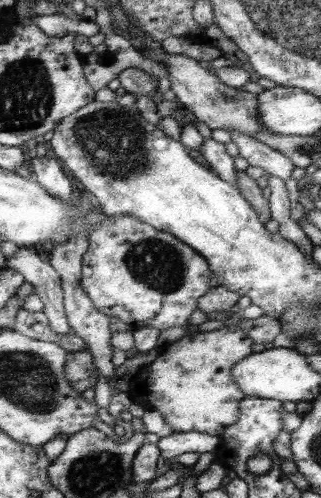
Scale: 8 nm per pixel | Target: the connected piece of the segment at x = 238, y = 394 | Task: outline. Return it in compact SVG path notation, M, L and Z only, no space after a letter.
M223 326L215 331L189 332L179 341L160 347L157 358L144 368L137 369L128 383L127 395L133 403L145 410L157 410L175 433L199 432L221 436L223 431L238 422L242 400L246 393L239 388L233 377L233 368L241 359L253 354L253 341L249 334L239 326Z

